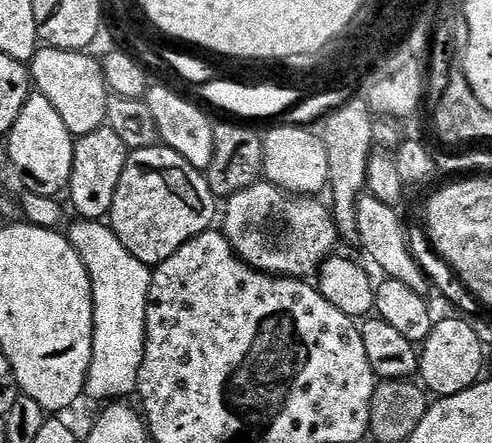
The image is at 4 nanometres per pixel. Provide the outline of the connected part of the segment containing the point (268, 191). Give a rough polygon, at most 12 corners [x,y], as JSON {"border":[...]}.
{"border":[[260,181],[221,230],[253,270],[306,280],[336,254],[332,208]]}

